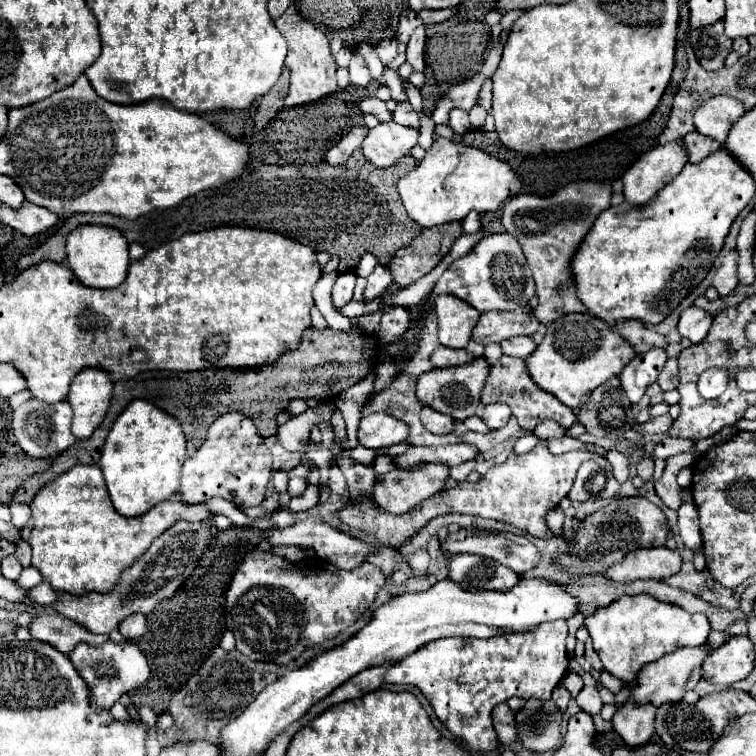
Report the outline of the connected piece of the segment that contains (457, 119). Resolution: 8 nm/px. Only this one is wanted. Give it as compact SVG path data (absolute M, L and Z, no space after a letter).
M452 110L450 112L450 122L448 122L452 128L454 128L454 132L456 134L466 134L468 130L470 130L470 118L468 118L468 112L464 112L464 110Z

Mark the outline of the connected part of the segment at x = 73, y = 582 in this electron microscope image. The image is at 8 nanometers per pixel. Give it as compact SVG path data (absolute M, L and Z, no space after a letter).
M76 464L70 468L66 474L58 476L58 480L48 482L30 502L32 508L32 518L30 524L22 528L22 540L26 540L32 546L32 566L52 584L54 590L68 592L68 594L88 594L88 592L108 592L112 586L116 586L116 580L120 574L140 556L148 546L152 544L154 538L158 538L172 522L178 520L188 520L188 522L198 522L198 520L208 520L214 514L208 510L206 504L196 504L196 506L186 506L178 500L164 500L148 514L132 518L124 518L116 514L108 492L106 492L106 482L102 476L102 470L96 464Z

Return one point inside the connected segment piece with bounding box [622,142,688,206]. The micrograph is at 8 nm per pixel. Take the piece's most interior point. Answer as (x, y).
(659, 164)

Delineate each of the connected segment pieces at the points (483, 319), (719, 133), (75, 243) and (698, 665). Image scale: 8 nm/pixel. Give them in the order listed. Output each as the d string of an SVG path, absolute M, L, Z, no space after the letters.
M528 306L516 308L512 312L490 310L480 316L478 324L472 330L472 340L484 346L492 342L498 344L514 336L532 336L538 330L538 326L540 322Z
M712 96L700 106L700 110L696 110L694 124L700 134L724 144L730 128L744 112L744 104L738 98Z
M84 224L74 228L66 240L66 264L80 284L90 288L116 288L126 280L126 270L130 264L126 238L110 226Z
M708 644L698 646L698 648L680 648L676 652L670 652L666 656L662 656L660 660L646 664L640 674L638 674L638 686L632 688L630 698L634 698L634 702L638 704L646 704L652 702L654 706L662 706L666 702L680 702L682 696L688 690L694 690L696 684L702 678L702 662L704 658L710 654L712 650L708 648Z

